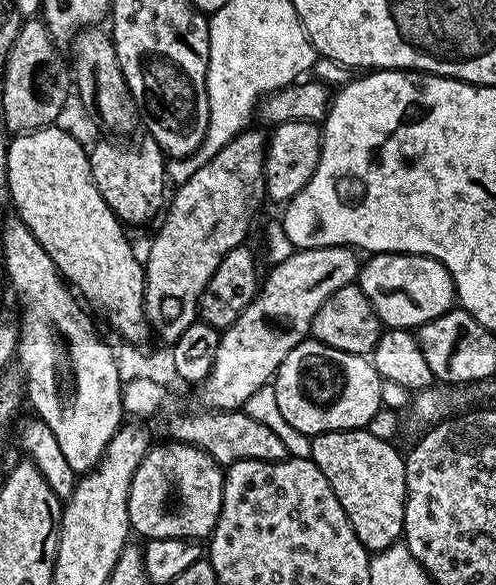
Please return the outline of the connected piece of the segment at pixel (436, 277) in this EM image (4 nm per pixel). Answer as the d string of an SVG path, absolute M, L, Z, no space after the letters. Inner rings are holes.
M372 253L371 258L362 263L357 279L357 285L365 297L371 302L375 314L384 327L392 330L414 331L427 322L437 320L456 305L455 285L451 274L437 259L424 254L377 254Z

